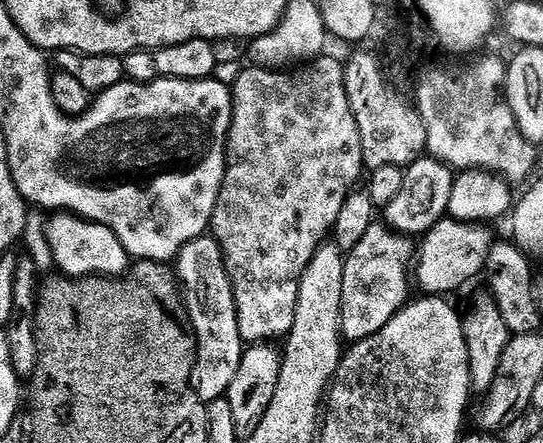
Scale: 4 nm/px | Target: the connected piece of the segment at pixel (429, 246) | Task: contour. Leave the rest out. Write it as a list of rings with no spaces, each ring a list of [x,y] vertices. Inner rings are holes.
[[[443,219],[438,221],[421,238],[420,248],[416,253],[416,273],[418,285],[426,293],[454,293],[462,289],[466,281],[481,274],[486,267],[490,254],[492,238],[485,224],[469,221]],[[422,242],[422,245],[421,245]]]

